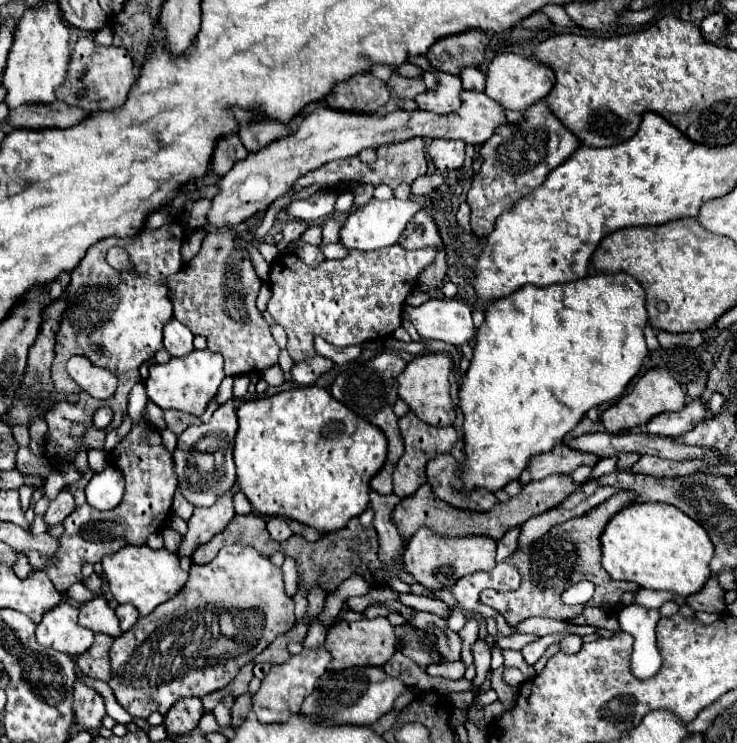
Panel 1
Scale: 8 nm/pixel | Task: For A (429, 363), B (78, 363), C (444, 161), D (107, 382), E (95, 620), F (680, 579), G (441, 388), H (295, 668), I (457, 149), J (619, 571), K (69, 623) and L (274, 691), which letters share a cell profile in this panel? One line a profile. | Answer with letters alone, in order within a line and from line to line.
A G
B D
C I
E
F J
H L
K

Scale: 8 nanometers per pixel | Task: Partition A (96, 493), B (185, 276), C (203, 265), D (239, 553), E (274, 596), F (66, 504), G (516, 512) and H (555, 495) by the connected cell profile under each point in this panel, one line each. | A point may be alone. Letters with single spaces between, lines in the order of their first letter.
A
B C
D E
F
G H

